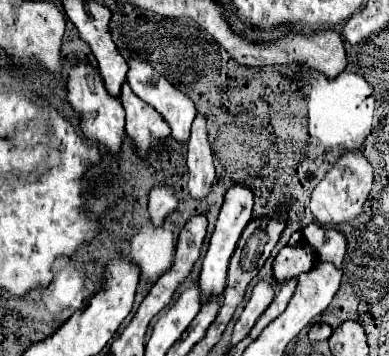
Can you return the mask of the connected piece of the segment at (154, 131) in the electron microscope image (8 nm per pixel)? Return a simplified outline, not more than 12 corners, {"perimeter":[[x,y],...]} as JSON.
{"perimeter":[[126,81],[120,101],[126,135],[138,155],[154,153],[170,135],[156,109],[138,99]]}

